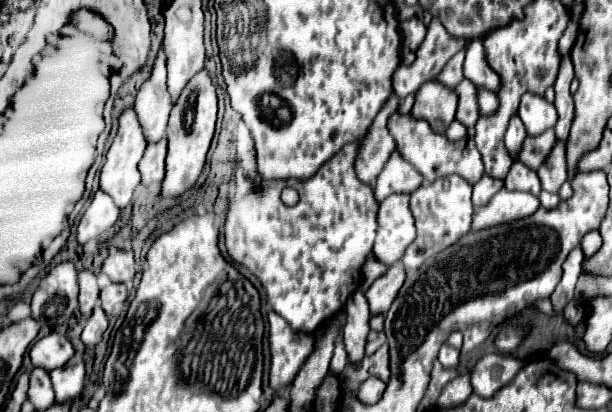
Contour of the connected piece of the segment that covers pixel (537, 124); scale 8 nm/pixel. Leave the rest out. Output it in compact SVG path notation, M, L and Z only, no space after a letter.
M524 93L518 107L518 117L522 119L528 135L540 135L542 131L554 127L558 113L552 103L548 103L544 97Z

